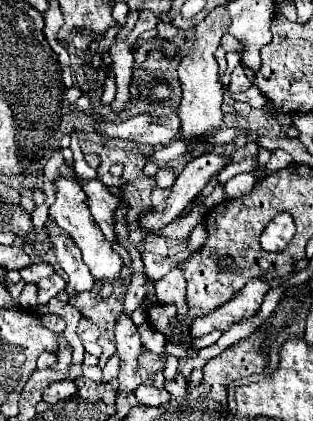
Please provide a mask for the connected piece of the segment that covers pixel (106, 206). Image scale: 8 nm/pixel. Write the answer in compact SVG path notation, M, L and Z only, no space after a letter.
M77 180L79 186L83 188L85 196L87 196L87 206L95 218L95 222L99 224L99 228L103 230L103 234L109 238L109 242L113 244L115 252L123 254L123 262L127 268L131 268L131 258L129 252L125 252L121 246L115 244L115 232L113 232L113 212L119 204L119 198L111 196L111 192L105 188L105 184L101 180L89 180L89 182L81 182Z

